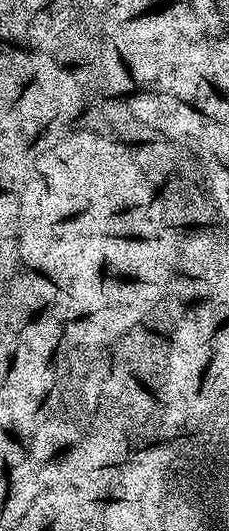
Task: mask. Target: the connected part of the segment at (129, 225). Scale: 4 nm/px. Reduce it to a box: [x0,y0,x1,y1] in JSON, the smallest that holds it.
[20,130,180,348]

